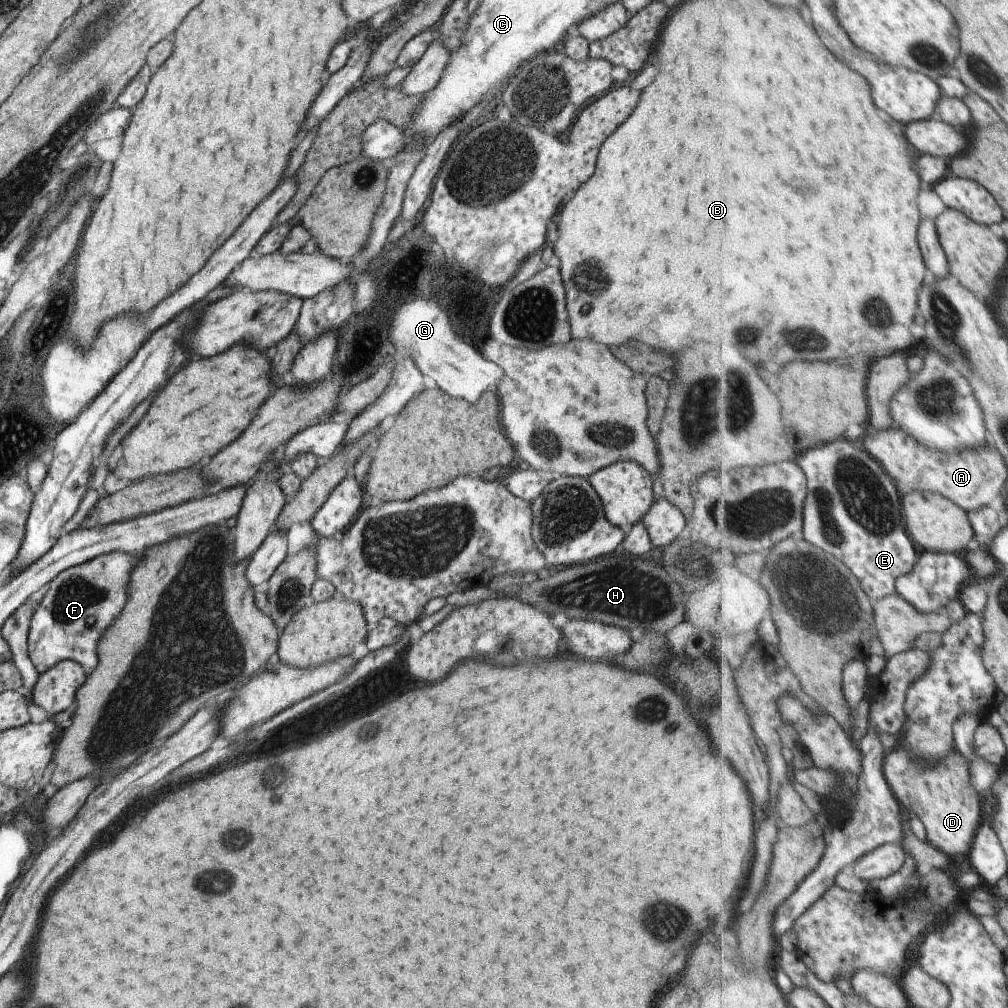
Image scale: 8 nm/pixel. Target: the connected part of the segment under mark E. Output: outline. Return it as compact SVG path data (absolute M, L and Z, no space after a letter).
M839 439L825 446L815 446L813 450L799 451L796 463L808 478L808 497L804 506L803 540L839 558L853 574L860 578L865 592L874 601L881 600L897 592L897 579L905 576L917 566L923 550L913 540L903 518L902 492L894 478L889 476L885 466L866 449L851 444L847 439Z

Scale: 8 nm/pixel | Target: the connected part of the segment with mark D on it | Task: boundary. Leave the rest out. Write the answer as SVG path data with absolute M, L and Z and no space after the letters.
M955 746L948 758L935 762L935 768L923 768L909 750L899 748L888 753L884 773L903 808L911 810L923 822L930 845L949 856L961 856L972 849L983 824L983 800L973 786L971 760Z

